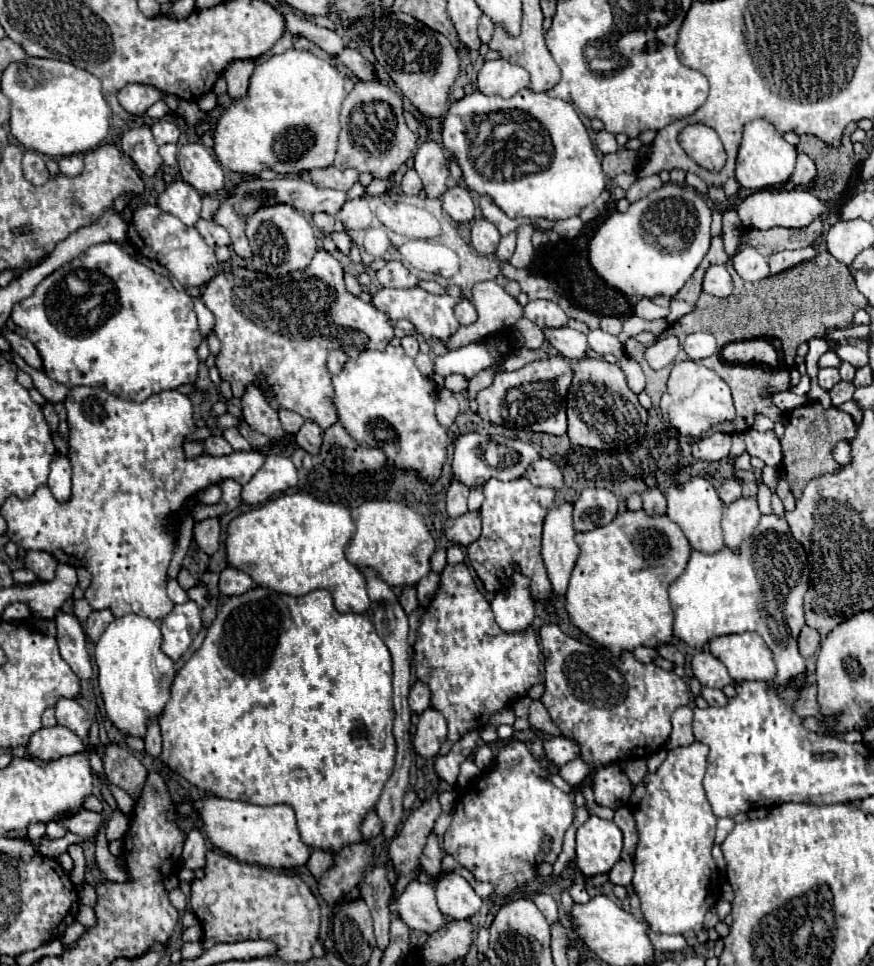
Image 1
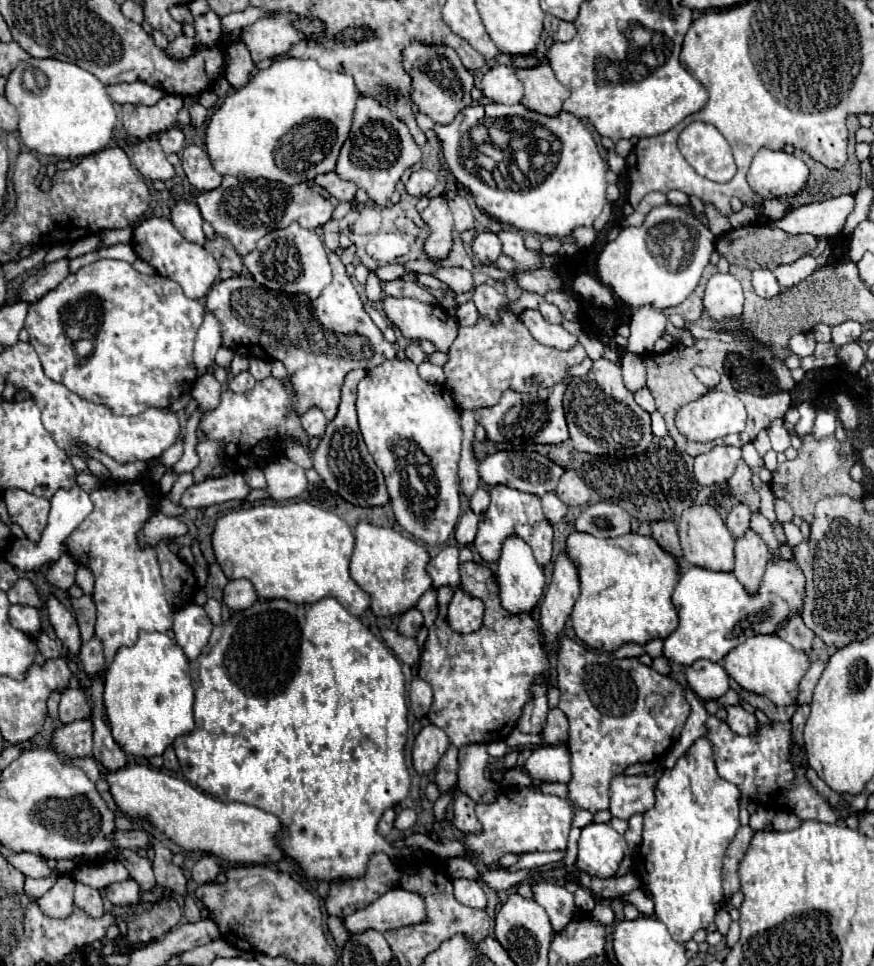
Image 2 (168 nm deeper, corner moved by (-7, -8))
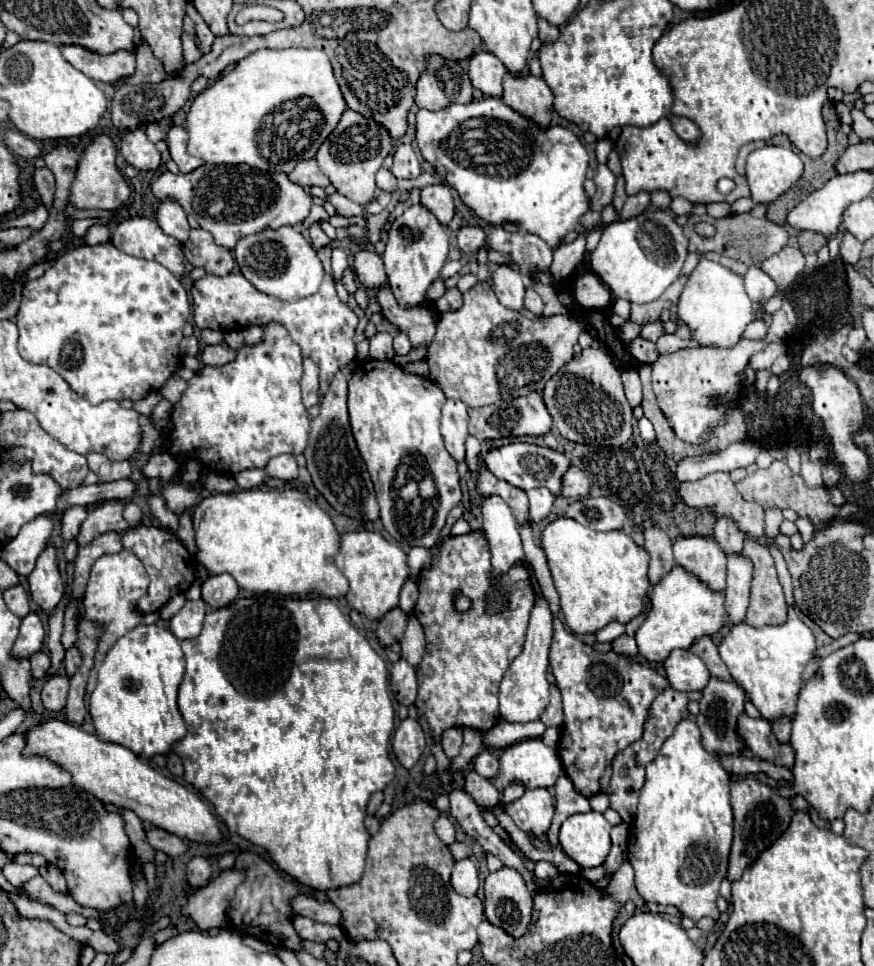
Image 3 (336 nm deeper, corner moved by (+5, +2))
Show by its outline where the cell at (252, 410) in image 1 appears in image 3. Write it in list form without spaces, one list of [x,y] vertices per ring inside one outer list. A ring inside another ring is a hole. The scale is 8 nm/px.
[[[225,342],[223,344],[211,344],[211,346],[205,346],[199,354],[201,362],[203,364],[209,364],[209,366],[221,366],[225,362],[229,362],[229,358],[233,358],[235,350],[229,348]]]

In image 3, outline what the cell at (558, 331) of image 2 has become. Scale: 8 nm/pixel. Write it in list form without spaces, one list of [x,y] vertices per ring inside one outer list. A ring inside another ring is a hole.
[[[499,264],[493,270],[491,284],[503,306],[509,306],[511,310],[523,310],[525,284],[523,284],[523,278],[517,268],[513,268],[509,264]]]

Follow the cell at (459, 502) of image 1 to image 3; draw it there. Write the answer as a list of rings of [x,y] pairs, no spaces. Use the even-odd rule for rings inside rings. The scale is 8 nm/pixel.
[[[447,398],[447,402],[443,404],[441,434],[445,440],[445,448],[449,450],[449,454],[453,454],[455,460],[465,458],[465,438],[469,436],[467,422],[467,406],[461,400]]]

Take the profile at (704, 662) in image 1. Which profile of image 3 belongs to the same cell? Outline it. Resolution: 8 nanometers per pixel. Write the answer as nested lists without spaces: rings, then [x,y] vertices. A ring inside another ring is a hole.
[[[673,650],[665,660],[665,674],[673,690],[703,690],[709,670],[691,650]]]

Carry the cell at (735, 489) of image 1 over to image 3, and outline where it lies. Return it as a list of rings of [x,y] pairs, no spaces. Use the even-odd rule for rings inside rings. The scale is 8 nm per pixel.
[[[717,518],[717,522],[715,522],[715,542],[721,546],[725,556],[741,554],[743,540],[745,540],[745,534],[737,528],[735,522],[731,522],[729,518]]]

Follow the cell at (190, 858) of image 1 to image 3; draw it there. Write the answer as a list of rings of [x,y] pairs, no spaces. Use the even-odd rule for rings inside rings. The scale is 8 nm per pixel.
[[[195,856],[189,864],[187,864],[187,880],[193,888],[203,888],[209,884],[211,880],[211,866],[205,858]]]

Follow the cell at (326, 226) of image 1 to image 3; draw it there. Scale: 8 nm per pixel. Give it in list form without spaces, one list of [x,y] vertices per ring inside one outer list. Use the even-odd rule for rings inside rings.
[[[313,224],[313,226],[309,228],[309,240],[311,240],[311,244],[313,244],[315,250],[319,250],[319,248],[331,244],[331,240],[327,238],[327,234],[325,234],[317,224]]]

